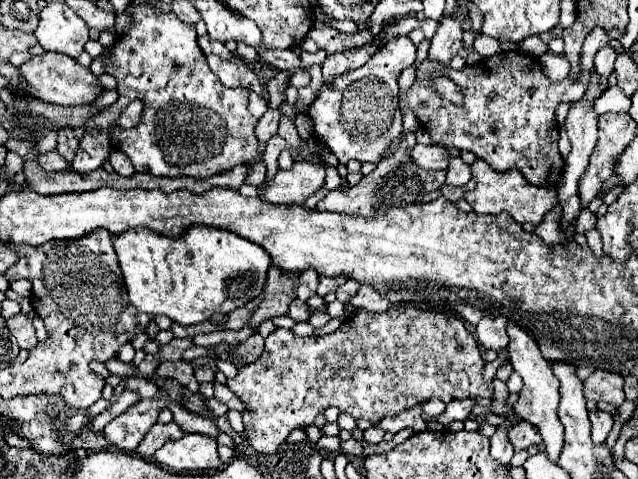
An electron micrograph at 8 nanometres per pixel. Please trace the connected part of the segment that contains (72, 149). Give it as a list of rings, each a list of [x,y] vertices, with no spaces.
[[[60,128],[60,130],[58,130],[56,152],[58,152],[66,162],[72,162],[74,156],[76,156],[76,148],[78,148],[78,138],[74,136],[72,128]]]

